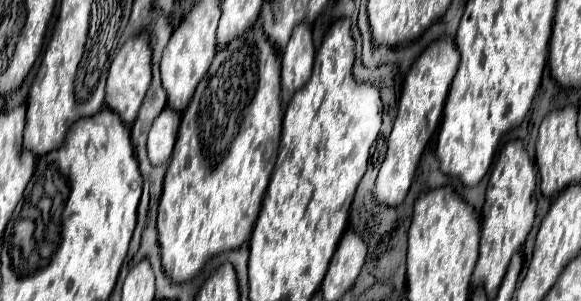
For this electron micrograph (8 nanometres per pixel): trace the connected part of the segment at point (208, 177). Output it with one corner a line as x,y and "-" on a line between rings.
258,21
250,31
246,31
246,35
230,41
222,51
218,51
206,79
202,79
190,107
182,115
178,141
164,179
164,191
158,207
162,267
174,283
190,281
204,269
210,257
238,249
250,239
270,173
276,163
282,117
280,55
266,39

